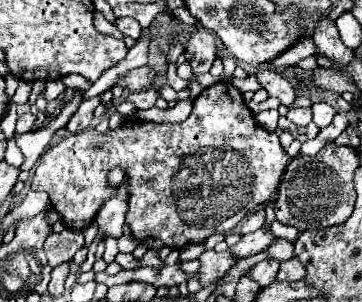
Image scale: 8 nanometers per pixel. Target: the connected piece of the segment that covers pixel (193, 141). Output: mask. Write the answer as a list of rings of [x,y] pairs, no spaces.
[[[219,82],[205,88],[195,98],[189,118],[181,124],[133,120],[123,122],[119,128],[109,130],[107,134],[87,130],[55,142],[41,156],[37,172],[31,178],[31,188],[45,190],[49,194],[53,208],[69,230],[85,230],[117,190],[109,184],[107,174],[113,168],[121,168],[129,186],[129,210],[125,214],[125,222],[129,224],[131,232],[139,240],[153,236],[165,246],[181,250],[187,244],[201,244],[211,234],[229,232],[245,214],[269,202],[277,190],[287,162],[289,156],[279,142],[279,136],[257,126],[251,110],[235,86]]]

